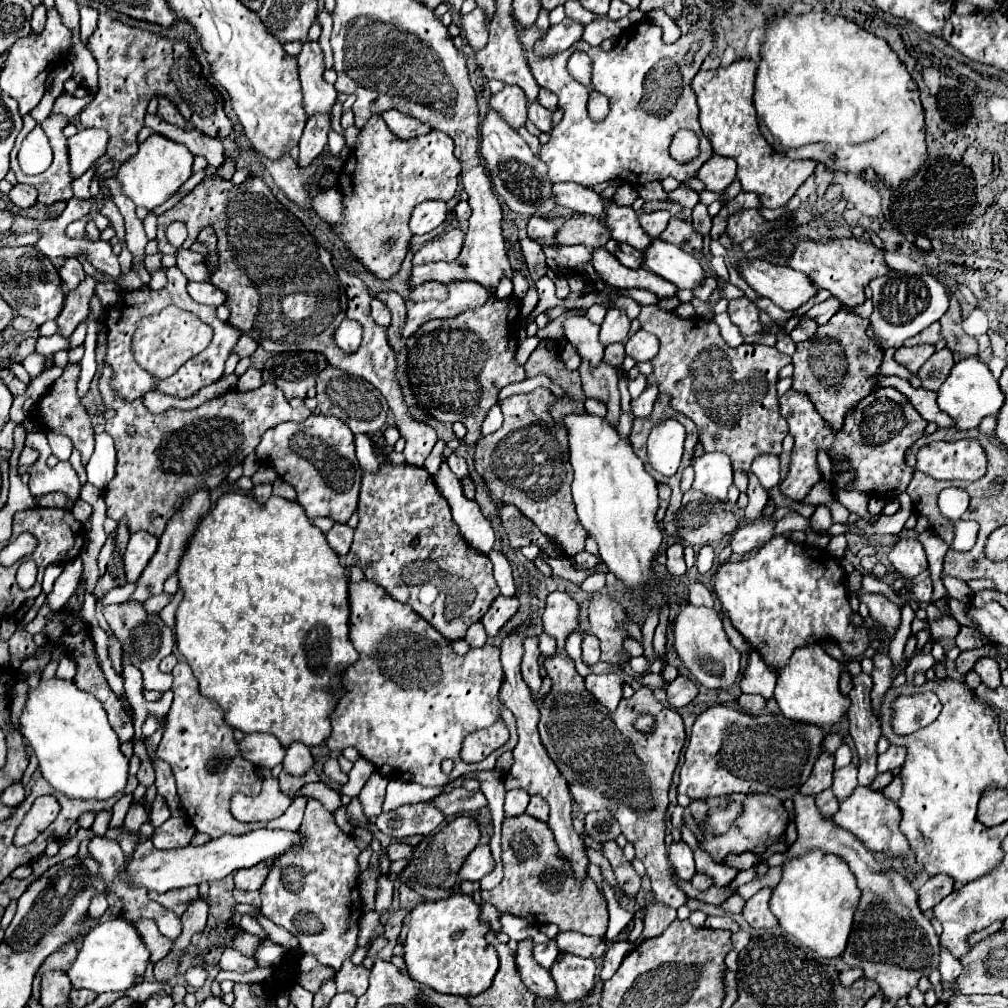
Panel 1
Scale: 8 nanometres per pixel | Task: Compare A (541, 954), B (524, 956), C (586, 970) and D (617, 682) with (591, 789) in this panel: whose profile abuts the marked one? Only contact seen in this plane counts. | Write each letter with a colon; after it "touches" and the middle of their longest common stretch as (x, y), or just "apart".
A: apart
B: apart
C: apart
D: touches (597, 698)

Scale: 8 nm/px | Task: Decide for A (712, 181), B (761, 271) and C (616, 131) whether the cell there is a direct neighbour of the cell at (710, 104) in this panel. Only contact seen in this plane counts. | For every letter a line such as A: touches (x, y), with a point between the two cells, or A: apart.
A: touches (730, 158)
B: apart
C: touches (698, 113)

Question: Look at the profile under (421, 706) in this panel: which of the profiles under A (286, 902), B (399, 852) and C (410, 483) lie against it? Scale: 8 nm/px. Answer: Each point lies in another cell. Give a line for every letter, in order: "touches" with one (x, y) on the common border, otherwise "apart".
A: apart
B: apart
C: touches (409, 607)

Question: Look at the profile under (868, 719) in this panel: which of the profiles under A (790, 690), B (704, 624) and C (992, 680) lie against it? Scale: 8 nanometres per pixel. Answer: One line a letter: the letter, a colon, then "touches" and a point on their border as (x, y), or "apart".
A: touches (849, 706)
B: apart
C: apart

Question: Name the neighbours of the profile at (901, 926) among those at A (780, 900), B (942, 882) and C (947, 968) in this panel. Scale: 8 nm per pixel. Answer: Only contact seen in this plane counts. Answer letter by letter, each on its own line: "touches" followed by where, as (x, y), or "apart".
A: touches (851, 873)
B: touches (919, 906)
C: touches (938, 956)

